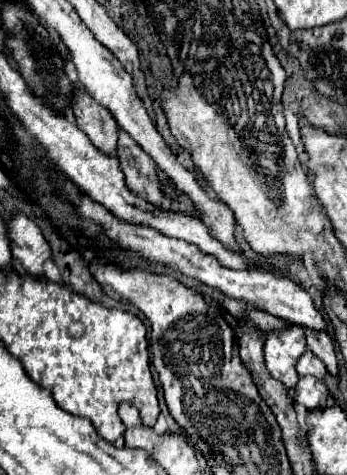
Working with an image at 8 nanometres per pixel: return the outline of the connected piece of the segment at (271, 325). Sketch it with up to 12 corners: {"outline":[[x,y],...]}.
{"outline":[[264,311],[252,313],[252,321],[264,333],[284,329],[288,321],[280,321]]}

